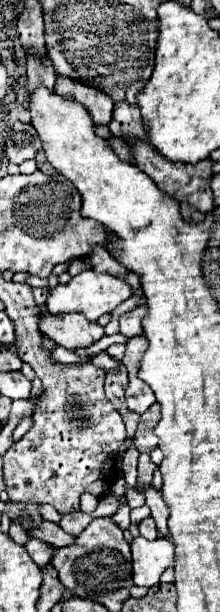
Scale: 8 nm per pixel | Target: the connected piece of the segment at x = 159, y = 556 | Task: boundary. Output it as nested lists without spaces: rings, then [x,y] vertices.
[[[137,536],[131,542],[133,554],[133,582],[137,586],[153,586],[159,582],[159,576],[173,564],[175,544],[171,538],[145,540]]]

